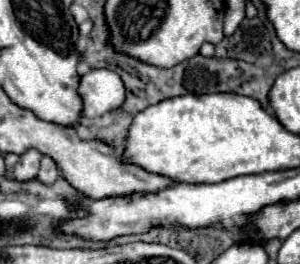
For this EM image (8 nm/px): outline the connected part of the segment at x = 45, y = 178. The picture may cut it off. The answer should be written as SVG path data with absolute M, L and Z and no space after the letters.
M42 157L42 167L38 171L38 181L44 183L44 185L52 185L56 179L58 179L58 169L56 169L54 161L48 159L48 157Z

